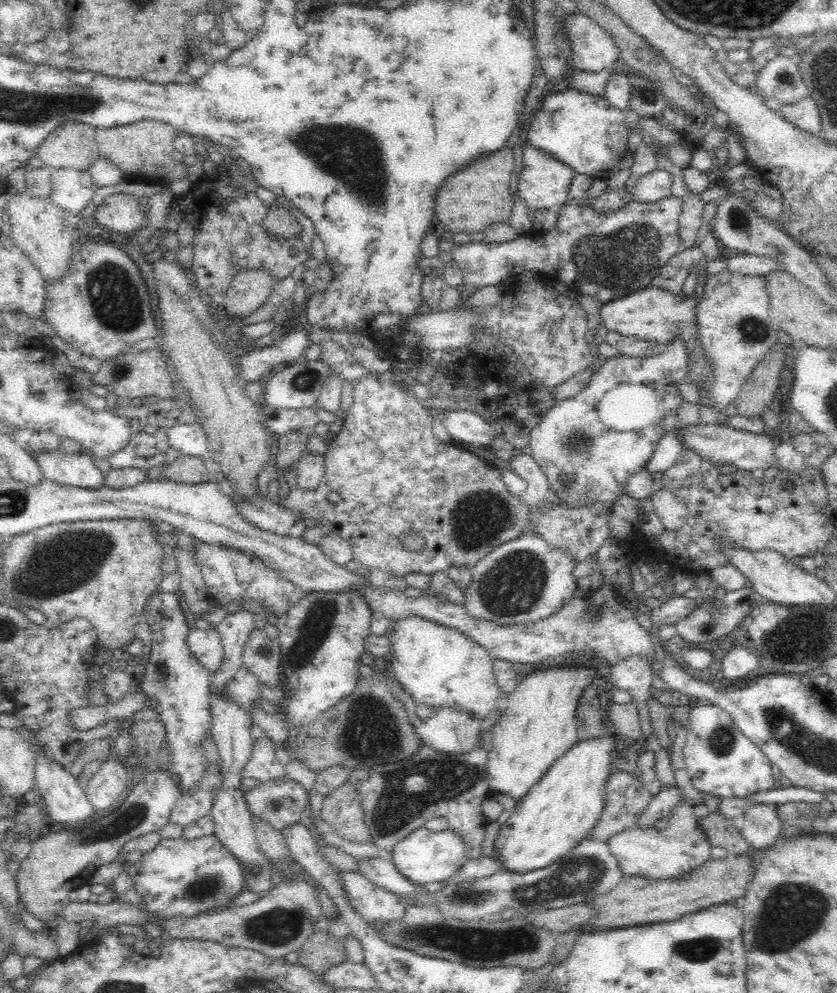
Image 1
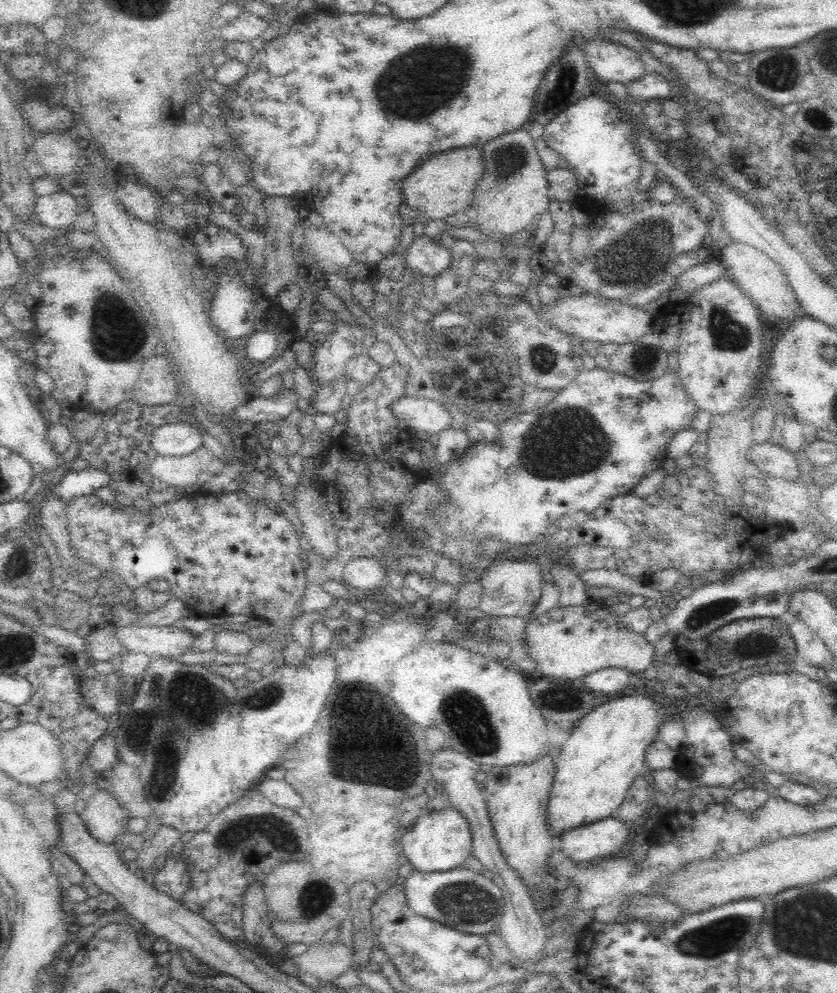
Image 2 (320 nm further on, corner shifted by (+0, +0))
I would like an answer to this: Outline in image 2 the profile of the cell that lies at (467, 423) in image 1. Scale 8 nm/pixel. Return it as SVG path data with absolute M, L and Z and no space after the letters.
M411 392L406 397L394 400L390 409L402 426L429 440L456 424L453 409Z

